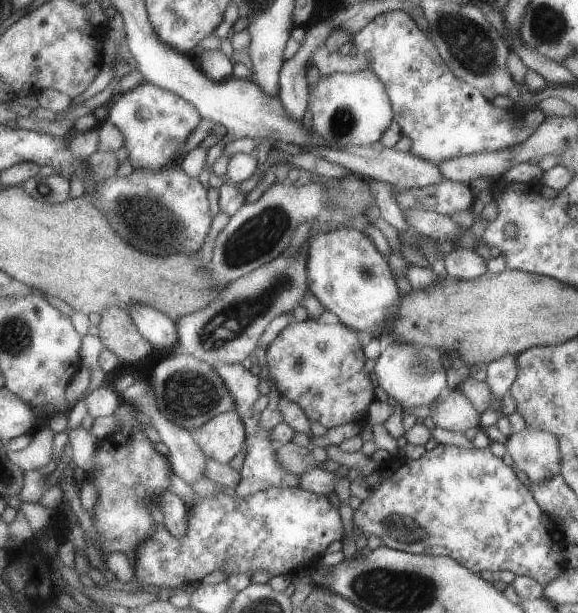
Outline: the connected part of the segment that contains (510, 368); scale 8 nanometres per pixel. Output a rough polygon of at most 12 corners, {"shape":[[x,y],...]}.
{"shape":[[507,354],[484,367],[496,400],[508,394],[516,377],[515,355]]}

